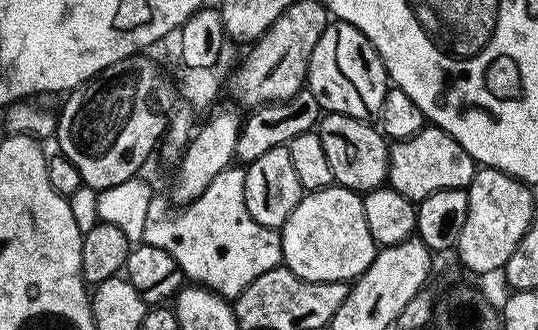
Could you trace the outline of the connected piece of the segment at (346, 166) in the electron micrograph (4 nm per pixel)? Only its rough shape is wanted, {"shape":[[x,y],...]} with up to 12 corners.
{"shape":[[323,112],[316,131],[335,182],[387,184],[390,145],[371,122]]}

